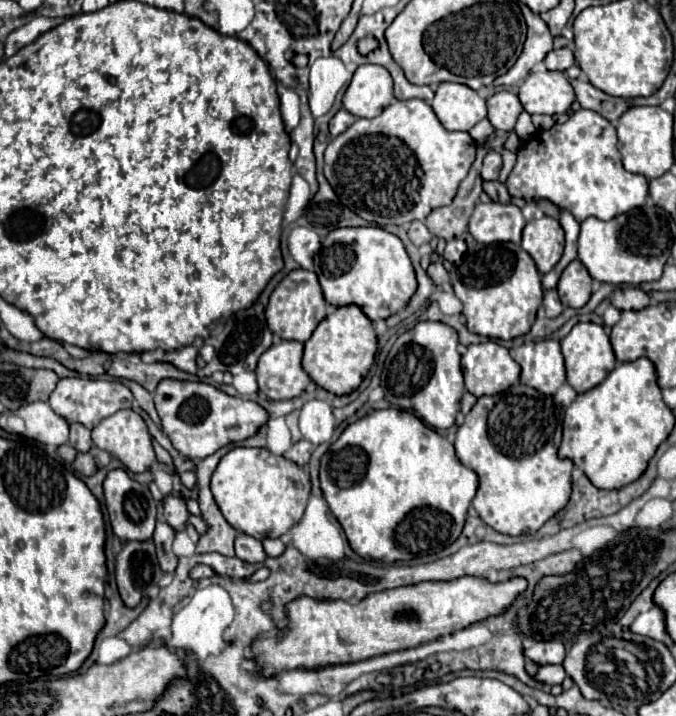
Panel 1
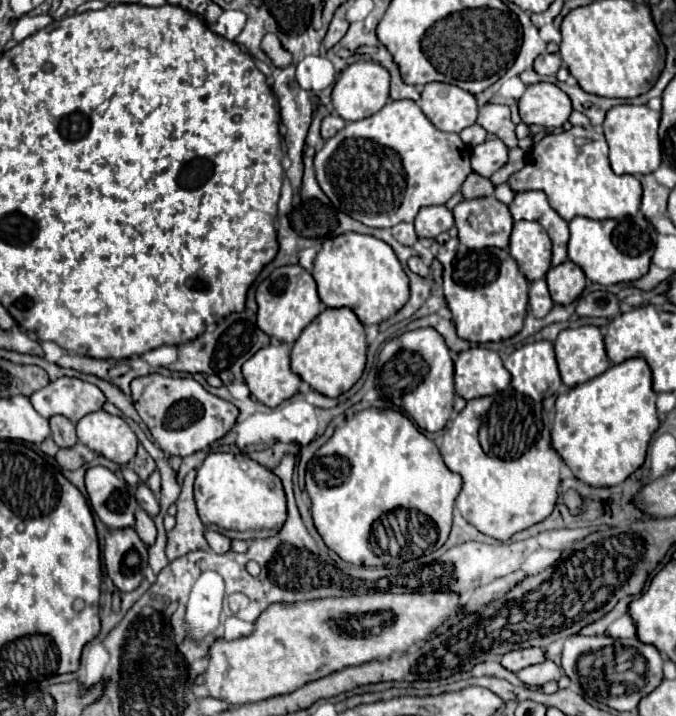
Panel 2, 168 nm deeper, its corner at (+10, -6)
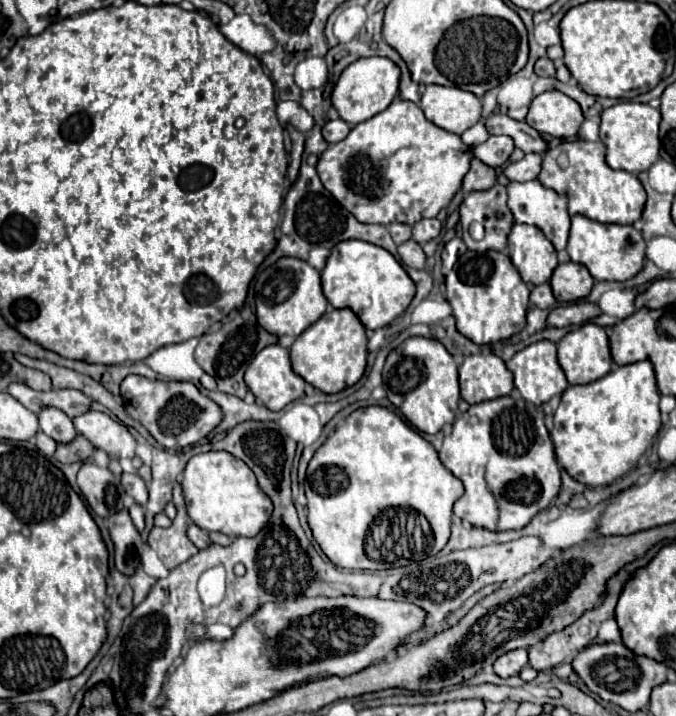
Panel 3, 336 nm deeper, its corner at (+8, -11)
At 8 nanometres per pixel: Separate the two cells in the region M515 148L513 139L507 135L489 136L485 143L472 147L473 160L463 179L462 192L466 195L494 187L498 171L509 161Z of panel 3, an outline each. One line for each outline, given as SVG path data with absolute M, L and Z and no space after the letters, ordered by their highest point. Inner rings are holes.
M493 135L489 136L485 143L472 147L472 154L473 158L479 160L480 163L499 171L502 165L509 161L509 157L511 157L515 148L511 137L507 137L507 135Z
M473 158L469 172L463 179L462 192L466 195L471 192L487 191L497 184L497 177L498 171Z

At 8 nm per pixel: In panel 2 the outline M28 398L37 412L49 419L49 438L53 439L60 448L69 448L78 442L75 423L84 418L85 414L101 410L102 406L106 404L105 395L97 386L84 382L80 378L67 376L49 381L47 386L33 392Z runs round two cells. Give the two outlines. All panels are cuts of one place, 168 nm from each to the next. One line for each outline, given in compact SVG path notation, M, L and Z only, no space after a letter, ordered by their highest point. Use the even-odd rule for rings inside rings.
M63 376L49 381L49 384L28 396L33 408L51 418L57 414L77 423L85 414L101 410L106 404L101 390L80 378Z
M57 414L49 419L50 439L53 439L60 448L69 448L73 446L77 439L75 423L69 421L69 418Z

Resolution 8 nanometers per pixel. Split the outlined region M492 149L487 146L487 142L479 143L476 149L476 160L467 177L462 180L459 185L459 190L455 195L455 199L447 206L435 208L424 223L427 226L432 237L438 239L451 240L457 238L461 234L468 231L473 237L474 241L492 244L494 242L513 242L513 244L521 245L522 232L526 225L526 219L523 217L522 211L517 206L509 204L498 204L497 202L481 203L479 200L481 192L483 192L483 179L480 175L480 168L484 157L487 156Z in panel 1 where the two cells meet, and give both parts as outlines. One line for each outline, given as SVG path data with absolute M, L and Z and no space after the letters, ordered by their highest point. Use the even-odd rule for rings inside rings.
M486 141L477 145L476 160L473 167L470 168L470 172L467 173L467 177L459 185L455 199L447 206L435 208L425 218L425 226L431 232L432 237L451 240L468 231L469 219L480 200L481 192L484 191L484 180L481 178L480 168L484 157L491 151L492 149L487 146Z
M478 201L469 219L468 232L474 241L484 244L513 242L521 245L525 225L526 219L517 206Z

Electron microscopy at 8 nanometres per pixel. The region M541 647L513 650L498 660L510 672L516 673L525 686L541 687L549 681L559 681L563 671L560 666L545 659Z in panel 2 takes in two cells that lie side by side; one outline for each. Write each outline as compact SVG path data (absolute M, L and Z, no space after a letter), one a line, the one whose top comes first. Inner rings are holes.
M541 647L524 648L513 650L502 655L498 660L510 672L516 673L519 670L533 664L540 664L545 661L545 654Z
M546 659L540 664L527 666L523 668L523 670L516 672L516 676L518 676L519 680L528 687L541 687L549 681L559 681L562 674L563 671L560 666Z

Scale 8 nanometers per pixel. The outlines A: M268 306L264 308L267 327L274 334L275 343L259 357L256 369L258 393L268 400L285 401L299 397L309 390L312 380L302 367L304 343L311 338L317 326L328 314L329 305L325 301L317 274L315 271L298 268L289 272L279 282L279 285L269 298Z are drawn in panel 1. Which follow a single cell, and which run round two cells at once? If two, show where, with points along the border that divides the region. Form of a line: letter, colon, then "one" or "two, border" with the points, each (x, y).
A: two, border (277, 340), (280, 338), (295, 339), (303, 343)

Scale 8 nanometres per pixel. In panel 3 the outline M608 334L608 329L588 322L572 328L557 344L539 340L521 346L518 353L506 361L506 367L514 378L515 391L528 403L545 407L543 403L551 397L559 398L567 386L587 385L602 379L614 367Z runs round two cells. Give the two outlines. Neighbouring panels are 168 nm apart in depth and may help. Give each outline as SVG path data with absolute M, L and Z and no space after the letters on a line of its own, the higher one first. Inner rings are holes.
M588 322L572 328L570 333L556 344L558 363L565 372L569 386L593 383L613 369L608 334L608 329L596 325L595 322Z
M548 340L521 346L518 353L506 361L506 367L514 378L515 391L535 406L545 407L543 403L547 403L551 397L559 398L569 386L565 372L558 363L556 344Z

